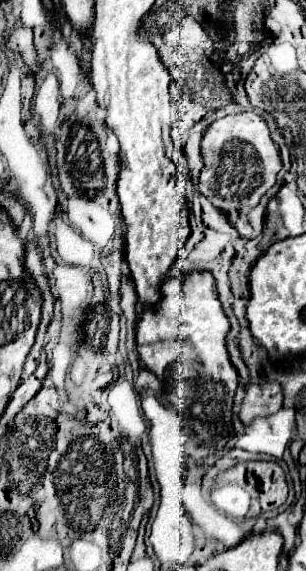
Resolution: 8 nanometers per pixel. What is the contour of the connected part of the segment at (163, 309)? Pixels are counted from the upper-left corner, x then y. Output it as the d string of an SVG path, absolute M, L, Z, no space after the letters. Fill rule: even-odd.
M192 271L182 273L180 277L170 277L160 285L160 301L152 307L146 307L138 327L136 327L136 349L144 365L156 373L162 381L164 391L174 391L176 381L198 381L198 387L184 387L182 391L182 407L190 411L190 437L192 445L188 445L188 455L196 461L204 461L208 455L220 453L230 437L232 437L232 399L238 387L238 373L232 367L226 351L226 333L230 323L222 311L218 291L214 285L214 277L208 271Z

